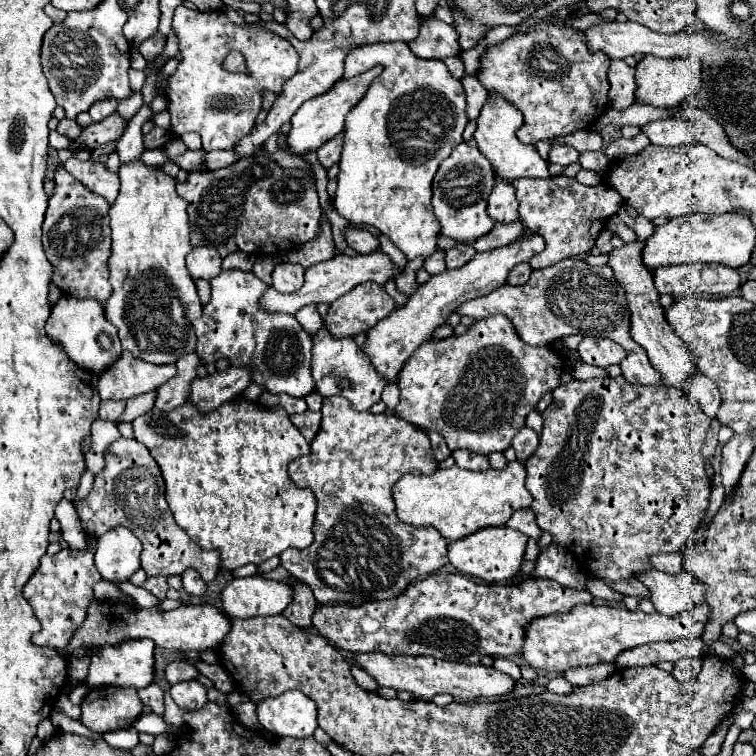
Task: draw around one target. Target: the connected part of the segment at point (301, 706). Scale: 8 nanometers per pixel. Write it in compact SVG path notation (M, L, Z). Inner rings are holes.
M284 692L276 698L264 698L256 704L256 716L262 728L278 736L306 738L318 728L316 704L304 692Z

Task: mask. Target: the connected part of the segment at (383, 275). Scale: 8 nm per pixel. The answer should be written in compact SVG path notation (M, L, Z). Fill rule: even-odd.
M374 252L374 254L366 254L366 256L356 256L356 258L350 258L346 254L338 254L336 258L332 260L326 260L326 262L320 262L320 264L314 264L306 270L306 276L304 276L304 284L300 290L292 292L292 294L282 294L278 292L276 288L268 286L266 292L260 296L260 308L270 312L270 314L296 314L300 308L304 306L310 306L310 304L330 304L334 302L336 298L340 298L342 294L350 292L354 286L358 284L364 284L364 282L376 282L380 286L384 286L390 278L396 278L400 274L398 266L382 252Z

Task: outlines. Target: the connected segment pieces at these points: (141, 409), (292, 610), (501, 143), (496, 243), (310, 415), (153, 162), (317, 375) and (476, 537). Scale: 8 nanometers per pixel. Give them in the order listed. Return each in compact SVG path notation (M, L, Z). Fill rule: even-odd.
M156 390L140 394L140 396L134 396L134 398L128 398L126 400L126 410L120 416L120 422L132 422L136 416L146 414L154 406L154 402L156 402Z
M290 578L286 584L292 588L292 602L282 614L298 628L308 628L312 624L312 614L318 606L316 598L312 598L312 588L296 578Z
M490 92L488 102L484 104L480 116L478 116L478 128L474 132L474 140L480 148L480 152L488 158L492 164L496 176L504 182L514 182L516 178L546 178L548 176L548 162L538 154L536 146L522 144L516 136L516 130L522 126L522 114L512 104L504 102L498 94Z
M520 220L512 222L512 224L494 224L494 228L484 234L482 238L476 238L476 242L464 242L468 246L474 246L478 252L486 252L486 250L494 250L494 248L502 248L510 242L516 242L518 238L522 238L524 234L532 234L530 230L526 230L522 226Z
M306 410L302 414L292 414L292 424L304 434L304 438L308 442L314 440L314 436L318 434L320 430L320 422L322 422L322 414L320 412L312 412L312 410Z
M162 148L144 150L144 154L140 156L140 160L142 160L144 164L150 164L150 166L162 166L162 164L168 160L168 154L166 154L166 150L162 150Z
M320 328L318 334L312 338L312 378L316 384L316 392L326 396L344 396L352 402L356 410L370 410L372 404L380 402L382 390L388 386L388 380L374 368L368 354L364 354L352 338L330 338L328 330Z
M508 526L484 528L484 530L478 530L474 534L466 536L466 538L456 540L448 548L448 558L450 558L450 564L460 574L470 574L470 576L482 578L486 582L500 582L500 580L508 580L518 574L518 570L524 562L526 542L528 542L528 538L522 532L512 530Z

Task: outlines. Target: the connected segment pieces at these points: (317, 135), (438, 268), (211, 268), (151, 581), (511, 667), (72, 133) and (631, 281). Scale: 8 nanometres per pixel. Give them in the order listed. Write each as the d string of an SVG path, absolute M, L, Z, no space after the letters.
M374 66L368 72L362 72L362 74L354 76L354 78L342 78L326 94L318 94L316 98L306 100L298 108L298 112L292 116L292 130L290 130L288 138L286 138L286 142L290 146L290 154L304 154L308 150L318 150L326 140L340 134L344 130L346 114L362 100L368 86L372 84L372 80L376 76L380 76L380 72L382 72L382 66Z
M436 250L436 254L432 254L432 258L428 258L424 262L424 268L430 272L430 274L440 274L444 272L444 250Z
M196 246L186 256L188 272L192 278L204 278L210 280L222 270L222 258L214 246Z
M150 576L150 578L144 582L144 588L146 588L148 592L152 592L156 598L164 600L164 598L166 598L166 592L168 592L166 576Z
M494 658L494 668L504 672L504 674L508 674L512 680L520 680L522 678L520 676L520 668L512 660L508 660L508 658Z
M64 118L64 120L60 120L60 124L58 124L58 132L64 134L64 136L68 136L68 138L78 138L78 136L82 134L82 130L84 130L84 128L82 128L76 120Z
M634 240L630 244L624 244L622 248L614 248L608 256L610 256L608 266L614 270L616 282L626 292L628 310L630 310L630 334L632 334L634 342L638 342L646 350L652 366L658 372L662 372L664 386L684 388L688 384L688 378L690 378L692 370L694 370L694 364L690 360L690 354L688 354L684 342L672 330L672 326L668 326L668 322L664 318L664 308L658 302L660 294L658 294L658 290L654 288L654 282L652 282L654 276L642 264L642 242Z

